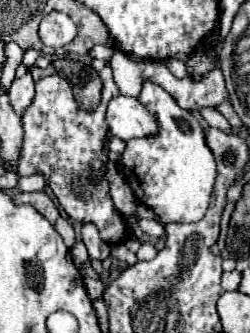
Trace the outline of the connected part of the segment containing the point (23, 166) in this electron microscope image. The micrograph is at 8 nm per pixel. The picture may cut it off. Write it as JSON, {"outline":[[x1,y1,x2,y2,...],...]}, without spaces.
{"outline":[[109,64,99,72,99,76,103,83,101,102,92,112,86,112,76,104,72,98,72,88,62,76,54,74,36,82,34,102,22,116,24,146,16,172,20,176,42,174,46,186,52,190,68,218,78,224,94,224,102,240,114,246,130,238,128,222,114,206,110,184,106,180,106,140,110,130,106,126,106,106,110,98,116,98,120,92]]}

